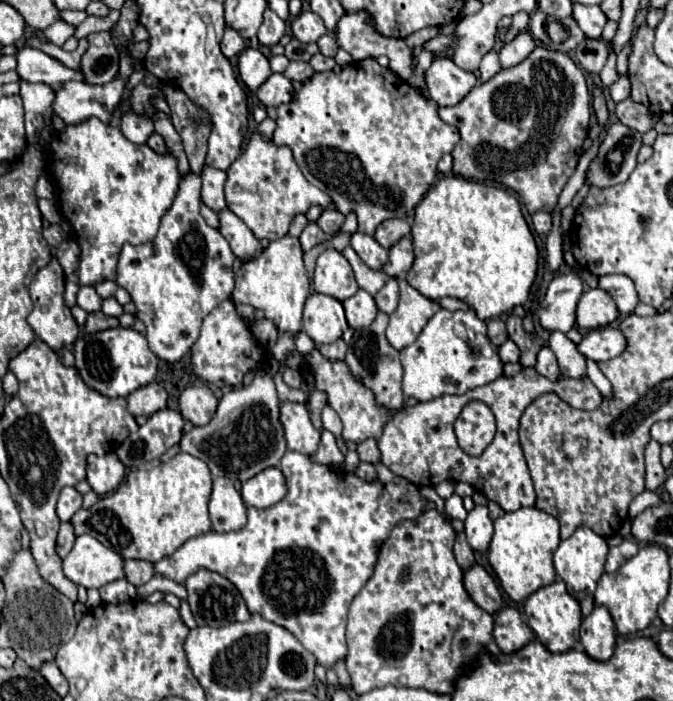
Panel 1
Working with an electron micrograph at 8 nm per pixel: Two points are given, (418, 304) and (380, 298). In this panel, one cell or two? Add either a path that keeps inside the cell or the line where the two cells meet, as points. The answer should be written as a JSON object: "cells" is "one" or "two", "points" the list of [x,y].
{"cells":"two","points":[[389,316],[398,308],[399,283],[397,278]]}

